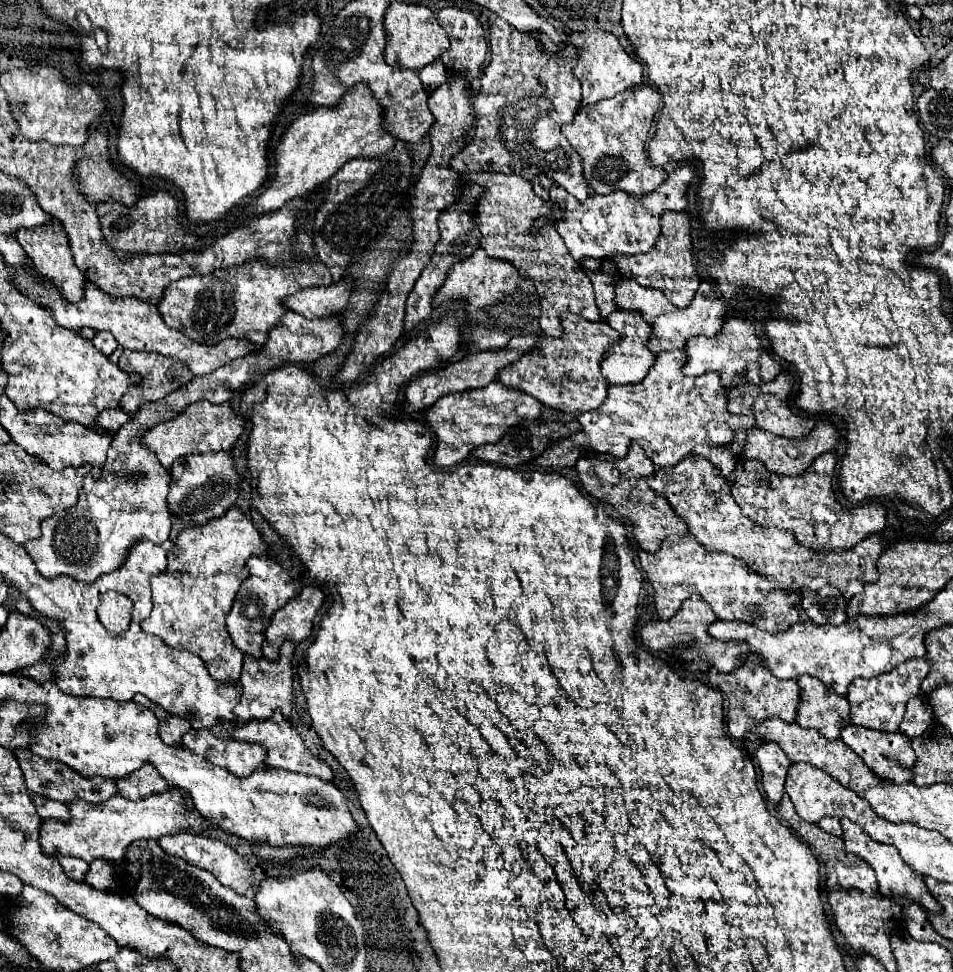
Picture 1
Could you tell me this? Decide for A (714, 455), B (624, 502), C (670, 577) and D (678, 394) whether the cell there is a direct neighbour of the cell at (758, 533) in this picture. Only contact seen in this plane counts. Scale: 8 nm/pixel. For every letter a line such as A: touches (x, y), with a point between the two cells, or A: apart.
A: touches (711, 463)
B: touches (667, 501)
C: touches (744, 564)
D: touches (673, 465)

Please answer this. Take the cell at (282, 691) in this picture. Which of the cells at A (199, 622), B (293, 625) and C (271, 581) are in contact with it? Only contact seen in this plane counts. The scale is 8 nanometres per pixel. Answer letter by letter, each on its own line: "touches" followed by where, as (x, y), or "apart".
A: touches (242, 667)
B: touches (279, 651)
C: touches (253, 656)

